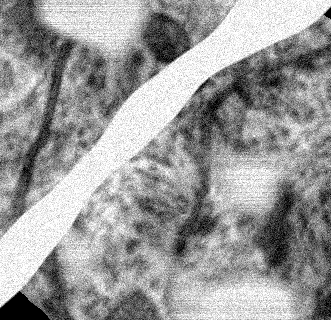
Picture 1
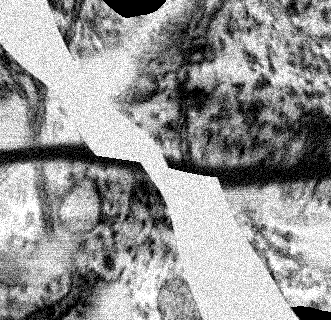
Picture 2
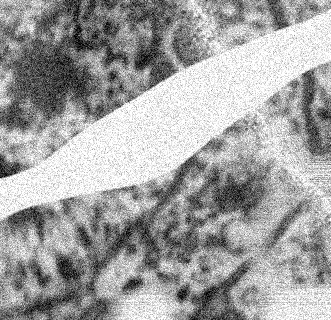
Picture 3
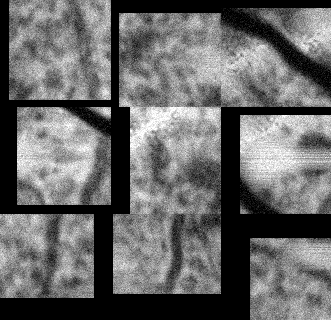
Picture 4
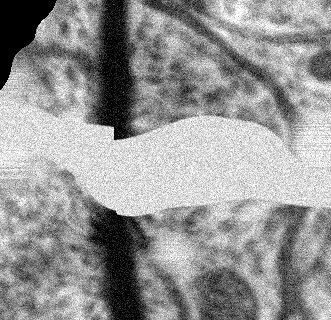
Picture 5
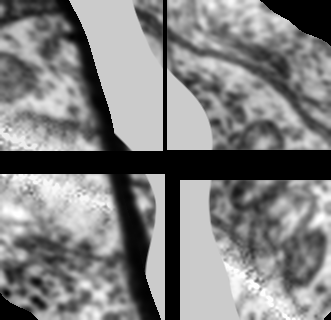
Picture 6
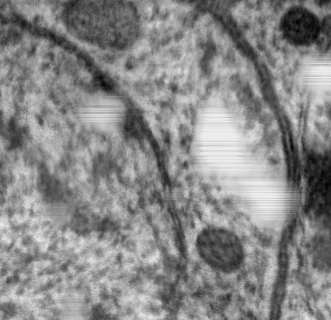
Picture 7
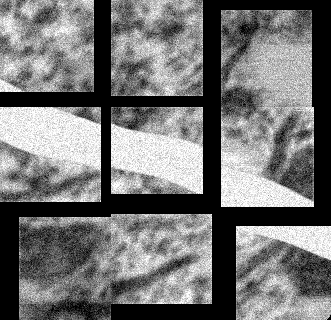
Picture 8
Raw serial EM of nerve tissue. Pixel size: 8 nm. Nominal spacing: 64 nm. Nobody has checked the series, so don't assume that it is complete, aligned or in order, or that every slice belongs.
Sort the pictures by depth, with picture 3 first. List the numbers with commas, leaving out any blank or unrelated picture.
3, 6, 2, 1, 7, 5, 4, 8

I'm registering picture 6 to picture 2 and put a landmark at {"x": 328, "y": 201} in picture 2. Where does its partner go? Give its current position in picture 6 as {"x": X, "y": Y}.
{"x": 59, "y": 251}

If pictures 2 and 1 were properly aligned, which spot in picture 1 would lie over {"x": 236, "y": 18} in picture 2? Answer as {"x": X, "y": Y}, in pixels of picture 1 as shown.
{"x": 290, "y": 100}

